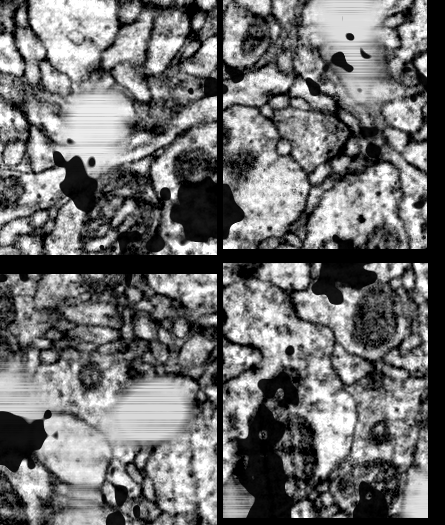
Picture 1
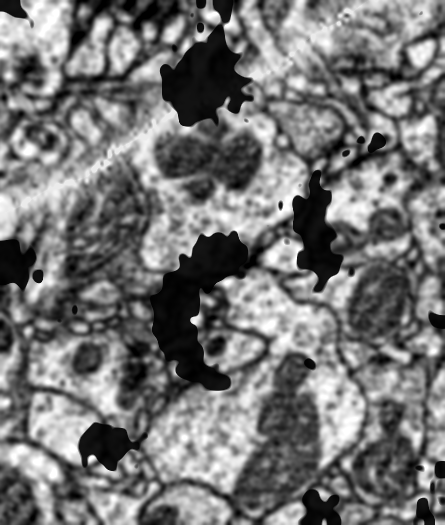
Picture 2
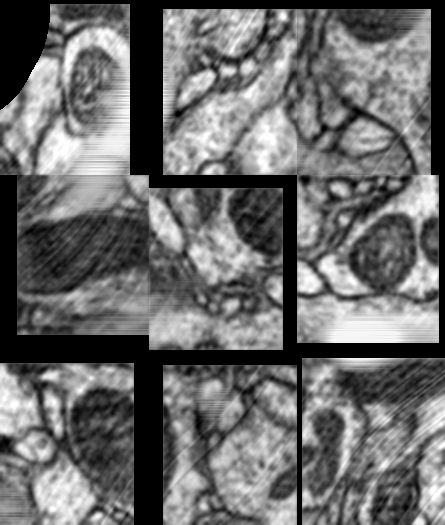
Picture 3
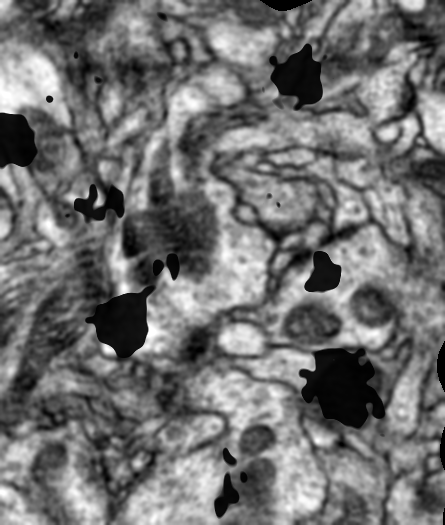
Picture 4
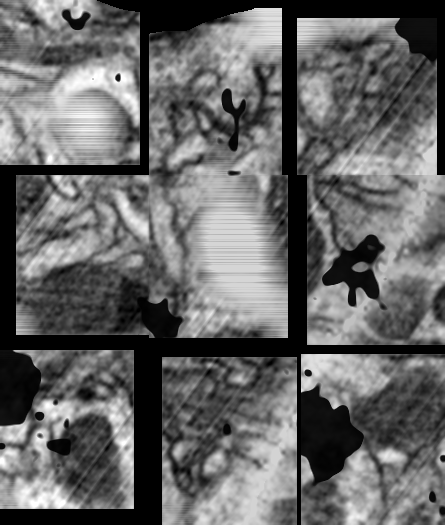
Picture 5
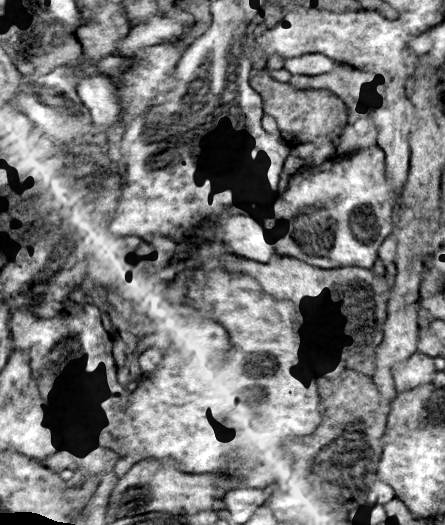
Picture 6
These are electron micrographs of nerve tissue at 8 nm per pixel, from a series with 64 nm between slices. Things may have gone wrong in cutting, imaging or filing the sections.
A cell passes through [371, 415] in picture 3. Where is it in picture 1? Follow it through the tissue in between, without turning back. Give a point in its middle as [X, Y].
[351, 368]

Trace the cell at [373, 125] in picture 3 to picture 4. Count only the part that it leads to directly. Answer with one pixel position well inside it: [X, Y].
[357, 171]

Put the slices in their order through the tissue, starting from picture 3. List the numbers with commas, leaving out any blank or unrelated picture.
3, 5, 6, 4, 2, 1

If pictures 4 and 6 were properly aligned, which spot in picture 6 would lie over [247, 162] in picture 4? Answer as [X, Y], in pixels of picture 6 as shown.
[270, 72]

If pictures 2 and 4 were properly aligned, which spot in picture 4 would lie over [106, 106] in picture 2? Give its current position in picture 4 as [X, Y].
[104, 166]

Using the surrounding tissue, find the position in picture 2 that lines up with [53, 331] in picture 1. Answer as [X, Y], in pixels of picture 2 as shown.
[45, 310]

